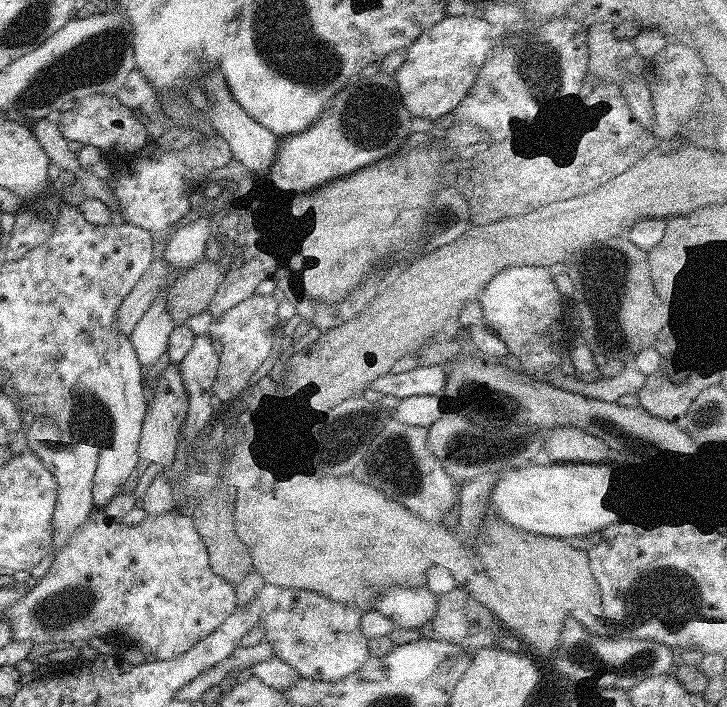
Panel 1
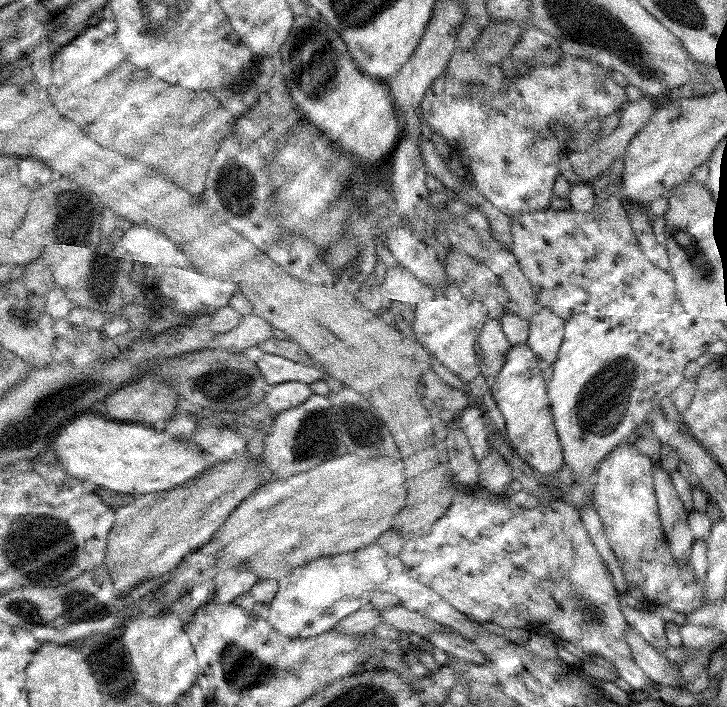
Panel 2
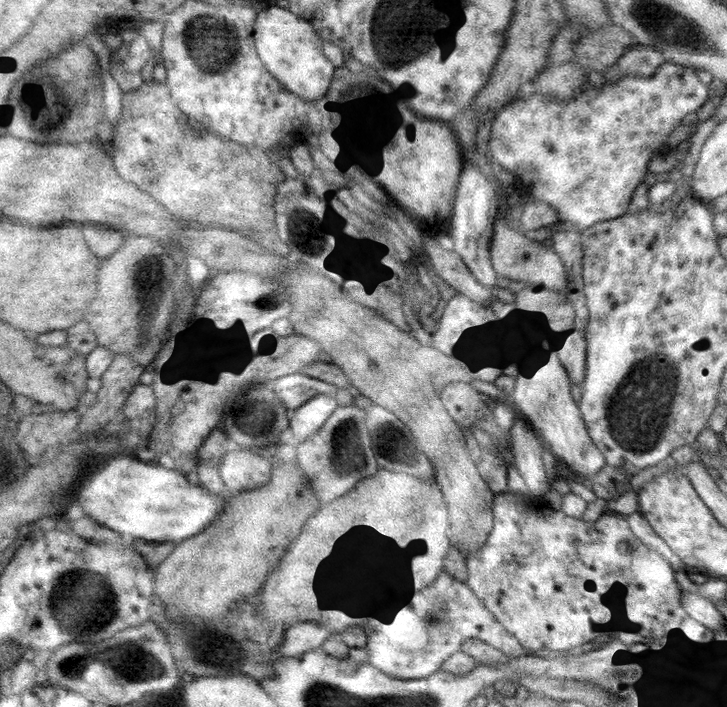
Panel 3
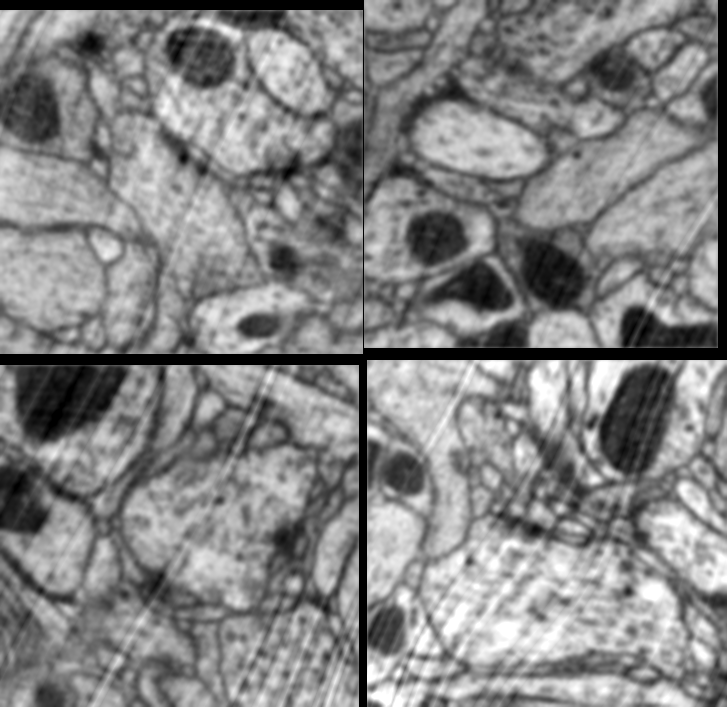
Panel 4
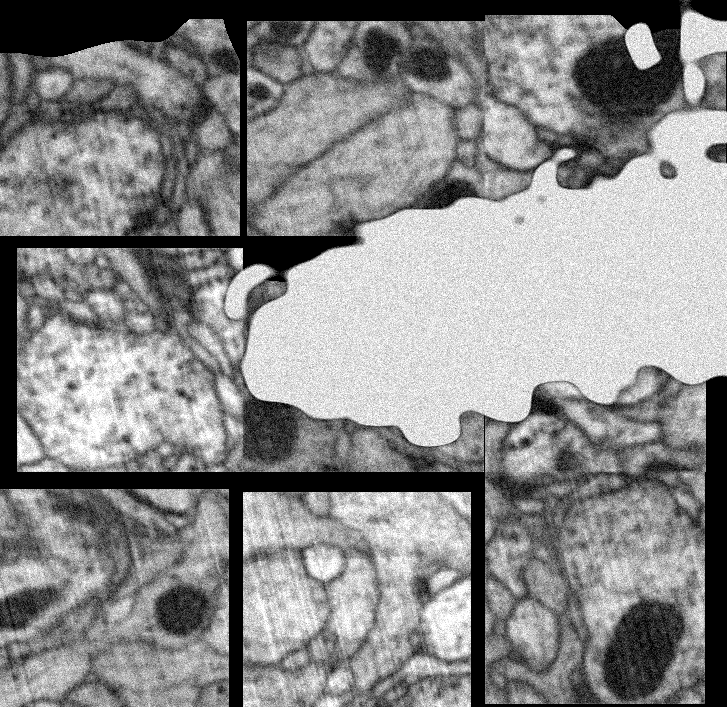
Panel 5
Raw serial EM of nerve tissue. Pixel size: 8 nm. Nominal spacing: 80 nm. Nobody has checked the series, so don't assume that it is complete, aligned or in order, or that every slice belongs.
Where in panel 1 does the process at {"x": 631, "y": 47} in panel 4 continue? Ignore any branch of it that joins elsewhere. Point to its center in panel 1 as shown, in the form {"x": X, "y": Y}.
{"x": 425, "y": 381}

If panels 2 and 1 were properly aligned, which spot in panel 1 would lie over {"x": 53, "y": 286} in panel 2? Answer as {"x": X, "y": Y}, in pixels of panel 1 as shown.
{"x": 651, "y": 341}

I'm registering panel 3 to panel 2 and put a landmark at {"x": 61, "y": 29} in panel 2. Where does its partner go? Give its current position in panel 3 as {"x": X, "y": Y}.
{"x": 117, "y": 77}

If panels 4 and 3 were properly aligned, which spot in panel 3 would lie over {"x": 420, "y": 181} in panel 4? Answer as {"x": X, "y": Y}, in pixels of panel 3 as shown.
{"x": 73, "y": 538}

